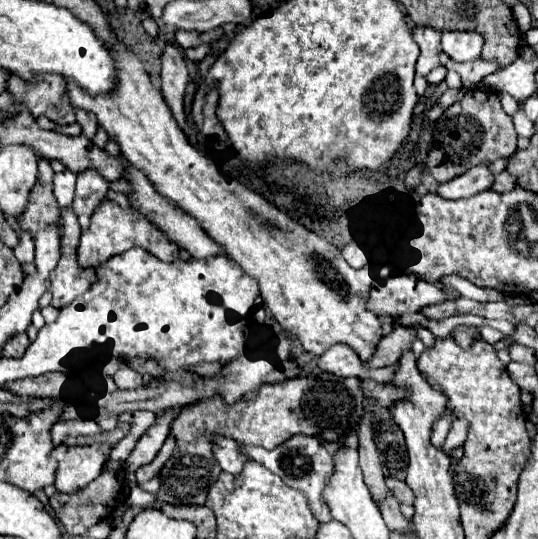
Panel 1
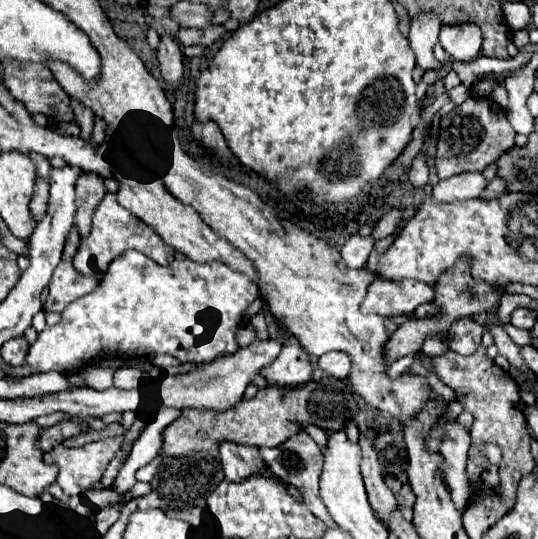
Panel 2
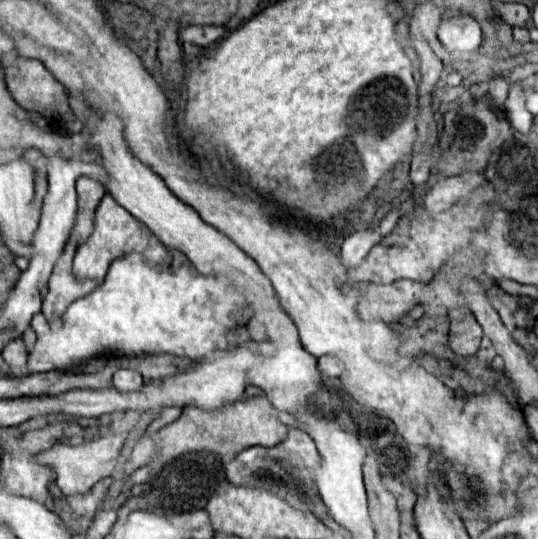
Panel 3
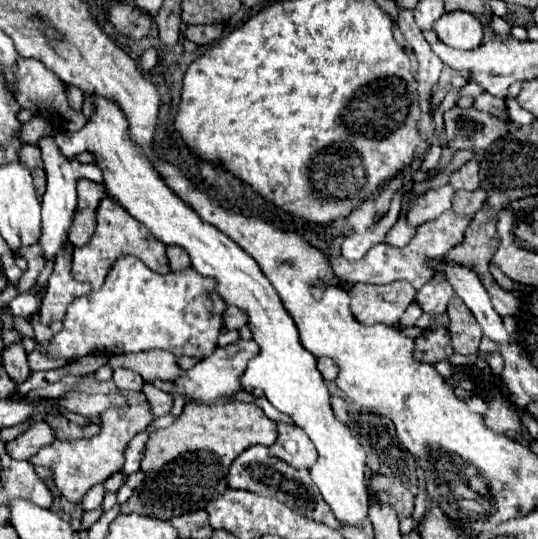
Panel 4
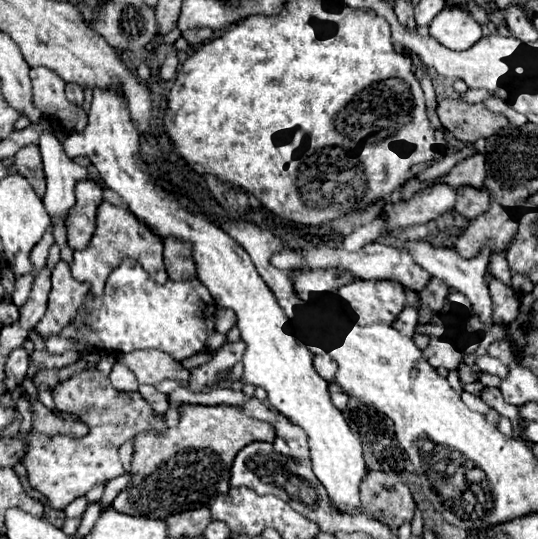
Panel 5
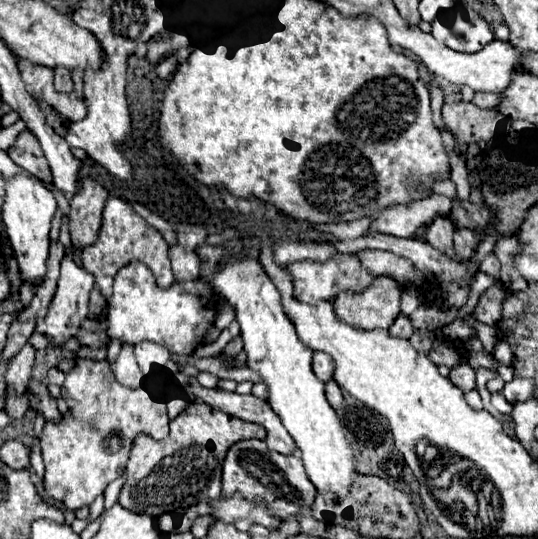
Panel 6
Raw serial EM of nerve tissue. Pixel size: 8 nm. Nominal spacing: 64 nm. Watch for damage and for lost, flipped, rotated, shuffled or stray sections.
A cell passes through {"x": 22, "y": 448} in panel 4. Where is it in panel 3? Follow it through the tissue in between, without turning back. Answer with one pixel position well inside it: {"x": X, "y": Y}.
{"x": 36, "y": 442}

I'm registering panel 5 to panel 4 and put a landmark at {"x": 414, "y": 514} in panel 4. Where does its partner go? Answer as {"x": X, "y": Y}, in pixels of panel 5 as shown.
{"x": 413, "y": 511}

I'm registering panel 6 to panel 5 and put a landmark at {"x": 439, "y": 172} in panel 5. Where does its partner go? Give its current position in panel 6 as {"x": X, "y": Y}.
{"x": 438, "y": 177}

